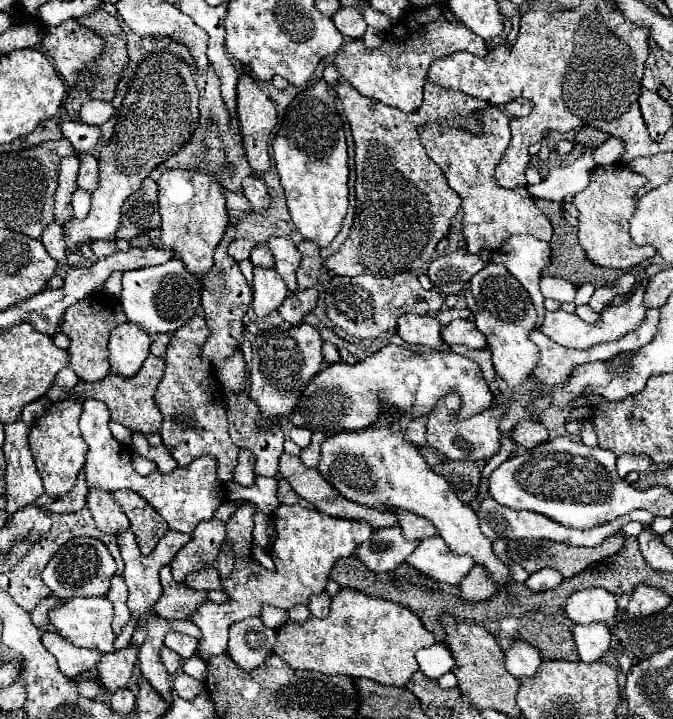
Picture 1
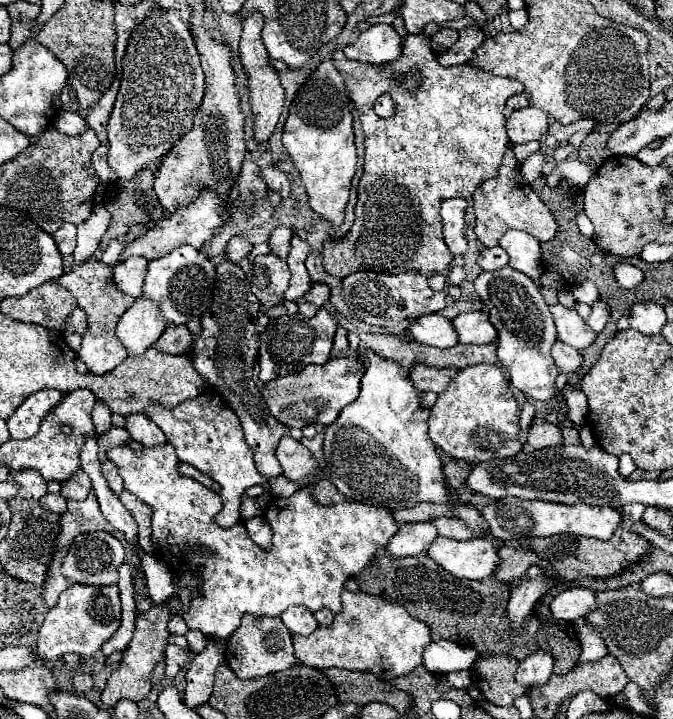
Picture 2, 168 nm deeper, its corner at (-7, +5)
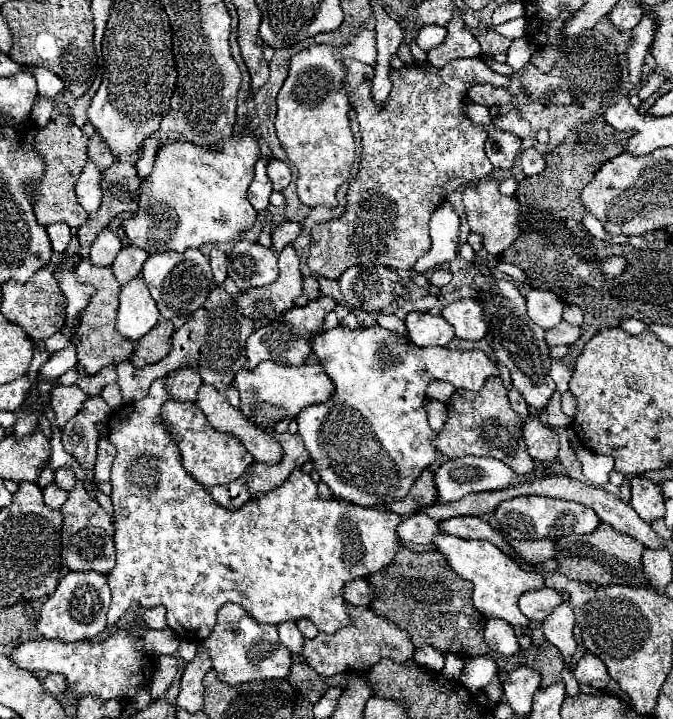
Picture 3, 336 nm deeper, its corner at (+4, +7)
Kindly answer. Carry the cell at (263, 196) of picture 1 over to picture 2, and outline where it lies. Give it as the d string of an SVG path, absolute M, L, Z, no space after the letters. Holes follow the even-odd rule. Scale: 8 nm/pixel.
M266 166L266 168L260 170L260 176L266 182L268 190L278 192L282 198L288 198L288 194L290 194L290 182L288 182L288 178L278 168Z

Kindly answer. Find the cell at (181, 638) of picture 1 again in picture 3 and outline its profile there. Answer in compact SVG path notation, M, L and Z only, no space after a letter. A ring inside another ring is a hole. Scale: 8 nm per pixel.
M157 606L157 608L139 608L139 618L145 622L147 628L155 628L161 630L165 628L165 608Z

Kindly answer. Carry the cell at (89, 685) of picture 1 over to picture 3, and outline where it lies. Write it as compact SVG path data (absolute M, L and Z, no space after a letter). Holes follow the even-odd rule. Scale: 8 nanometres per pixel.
M45 674L43 680L41 680L43 688L51 694L63 694L67 690L67 684L65 684L65 678L61 674Z

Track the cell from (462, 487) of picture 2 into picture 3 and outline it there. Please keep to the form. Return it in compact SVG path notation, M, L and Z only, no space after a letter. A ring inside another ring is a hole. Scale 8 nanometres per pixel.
M425 470L421 472L421 476L415 480L413 488L409 490L409 494L397 502L389 502L385 504L385 508L389 512L395 512L401 518L409 518L411 514L423 510L429 504L435 504L435 486L433 486L433 472Z

